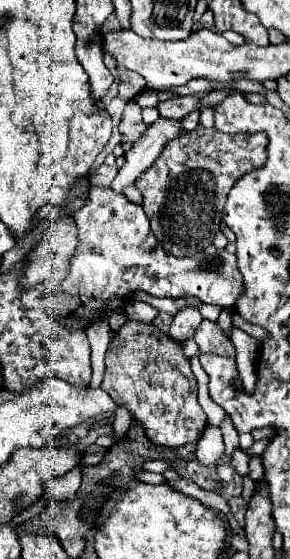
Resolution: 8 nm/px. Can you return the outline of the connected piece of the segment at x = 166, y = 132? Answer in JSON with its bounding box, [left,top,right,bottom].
[112,120,180,192]

